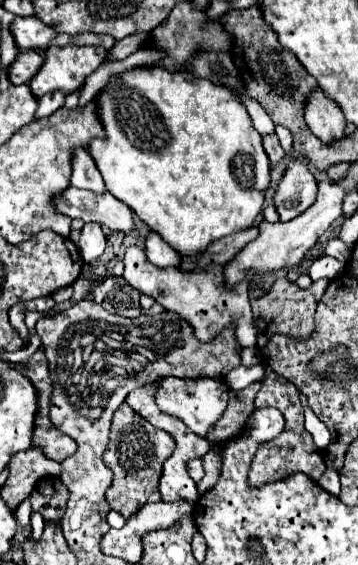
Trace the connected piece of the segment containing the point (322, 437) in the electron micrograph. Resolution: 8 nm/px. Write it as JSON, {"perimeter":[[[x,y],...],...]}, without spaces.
{"perimeter":[[[300,395],[300,397],[302,397],[304,413],[306,413],[306,431],[312,435],[314,443],[322,449],[322,447],[326,447],[326,445],[330,443],[330,431],[328,431],[326,425],[322,425],[322,423],[318,421],[318,417],[306,407],[306,397],[304,397],[304,395]]]}

